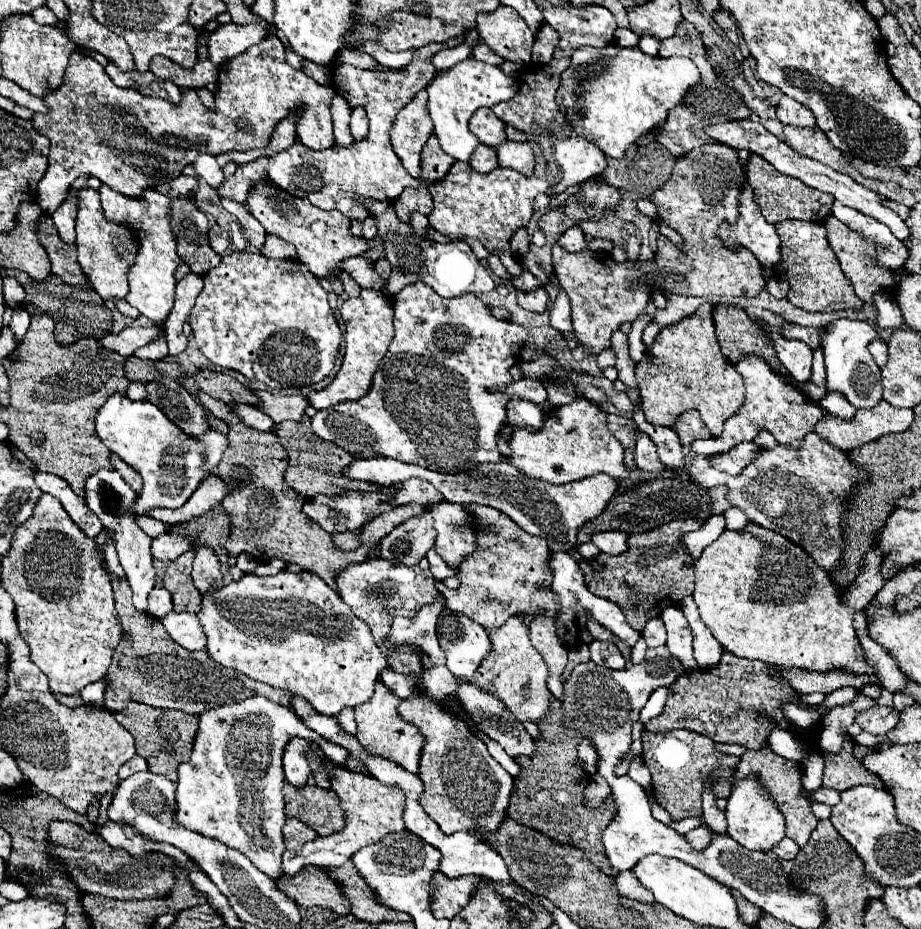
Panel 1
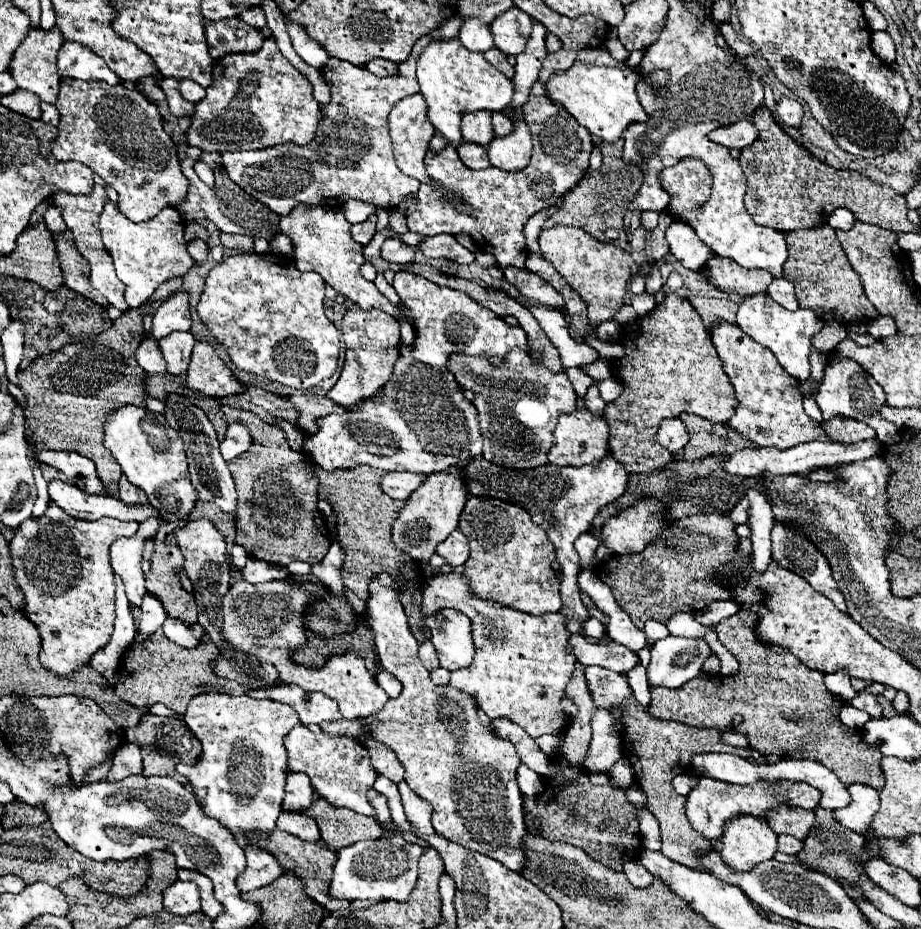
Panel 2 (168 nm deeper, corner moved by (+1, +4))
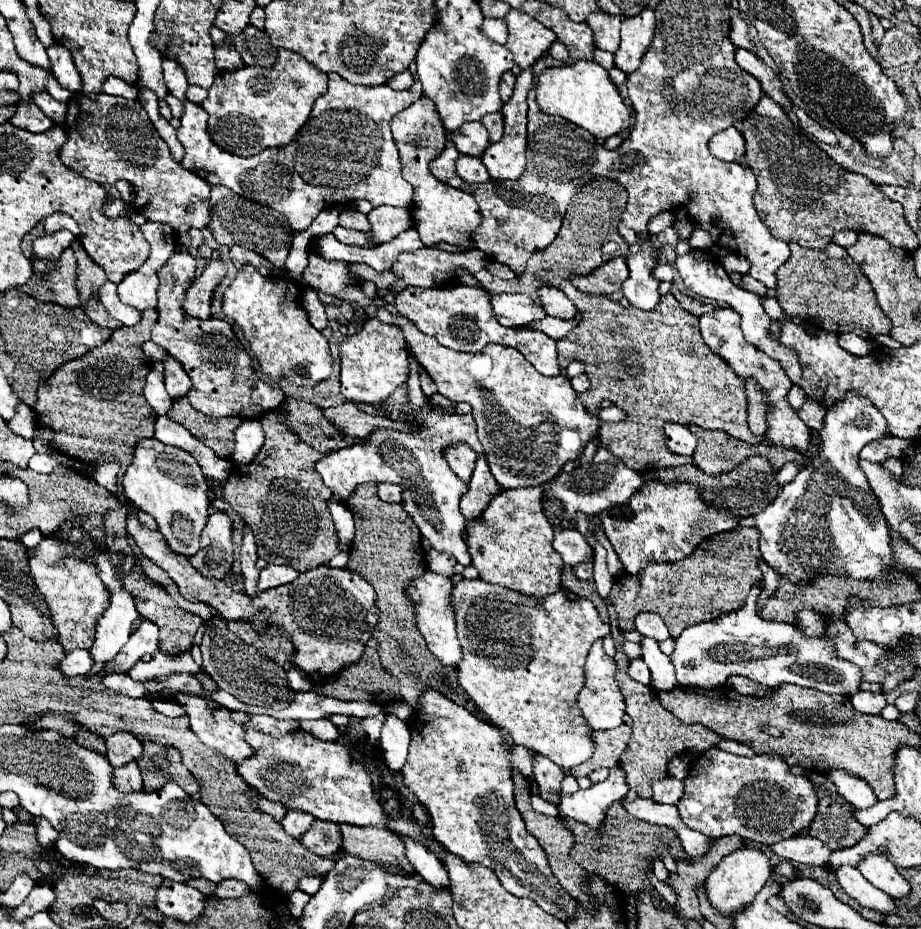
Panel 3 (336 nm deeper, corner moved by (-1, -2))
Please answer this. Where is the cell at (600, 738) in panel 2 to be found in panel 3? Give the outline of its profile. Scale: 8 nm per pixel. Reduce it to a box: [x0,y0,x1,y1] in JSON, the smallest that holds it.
[579,669,625,729]

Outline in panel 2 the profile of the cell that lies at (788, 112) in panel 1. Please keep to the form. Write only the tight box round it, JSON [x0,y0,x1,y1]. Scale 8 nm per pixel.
[777,97,803,127]

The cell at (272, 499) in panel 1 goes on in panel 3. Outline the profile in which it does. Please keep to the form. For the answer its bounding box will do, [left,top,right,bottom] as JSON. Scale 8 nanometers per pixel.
[223,413,339,573]

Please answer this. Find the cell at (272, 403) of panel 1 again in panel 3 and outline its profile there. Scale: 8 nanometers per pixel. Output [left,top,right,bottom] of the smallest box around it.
[323,403,409,439]

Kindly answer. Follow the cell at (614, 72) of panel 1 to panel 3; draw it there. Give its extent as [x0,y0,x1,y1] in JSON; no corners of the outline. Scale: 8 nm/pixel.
[537,61,631,143]

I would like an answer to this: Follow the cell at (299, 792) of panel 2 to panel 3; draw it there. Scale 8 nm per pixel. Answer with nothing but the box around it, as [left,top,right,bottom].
[281,809,315,837]

